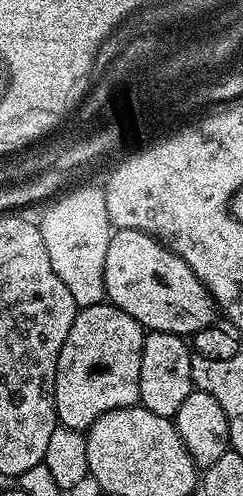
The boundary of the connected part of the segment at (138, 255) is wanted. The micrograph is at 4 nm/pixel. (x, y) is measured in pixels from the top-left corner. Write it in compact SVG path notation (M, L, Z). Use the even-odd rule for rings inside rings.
M117 230L110 237L107 258L103 264L103 280L106 299L123 312L127 312L127 316L134 318L149 332L158 330L168 334L192 336L195 332L214 325L219 314L209 290L201 283L199 276L195 276L195 272L187 268L183 259L177 254L172 254L164 242L138 230Z

